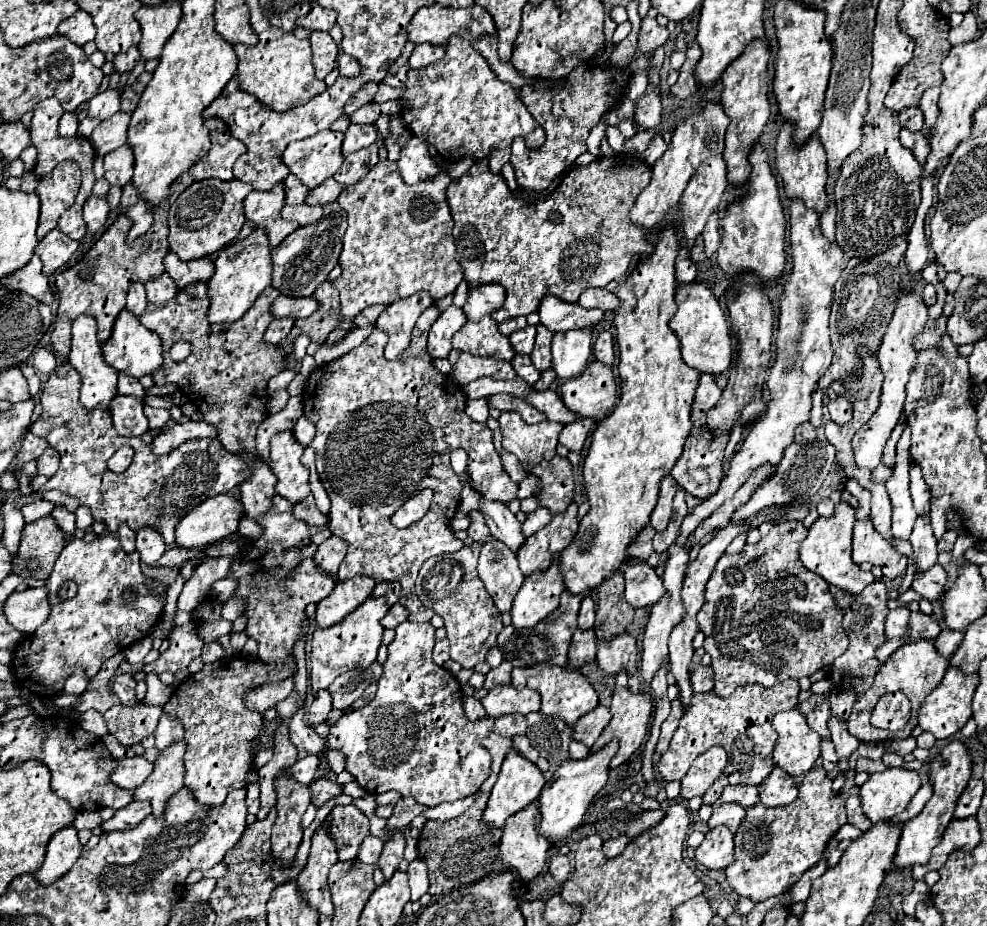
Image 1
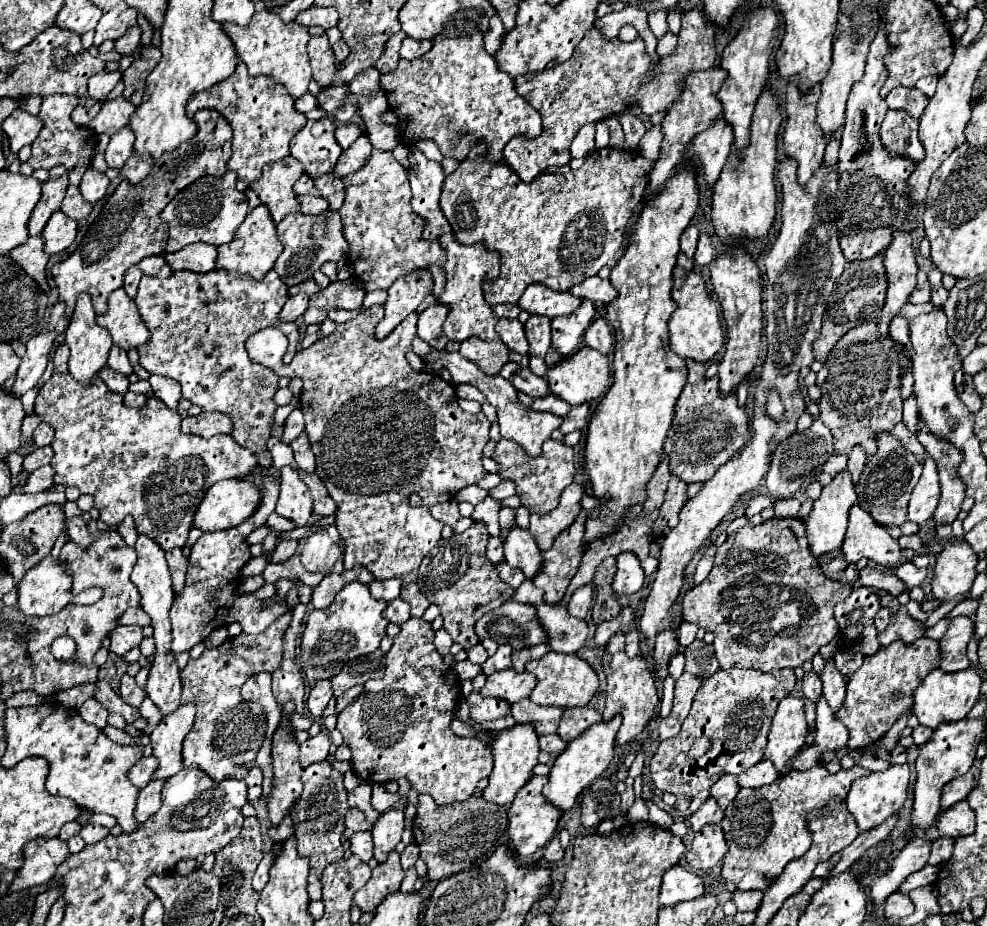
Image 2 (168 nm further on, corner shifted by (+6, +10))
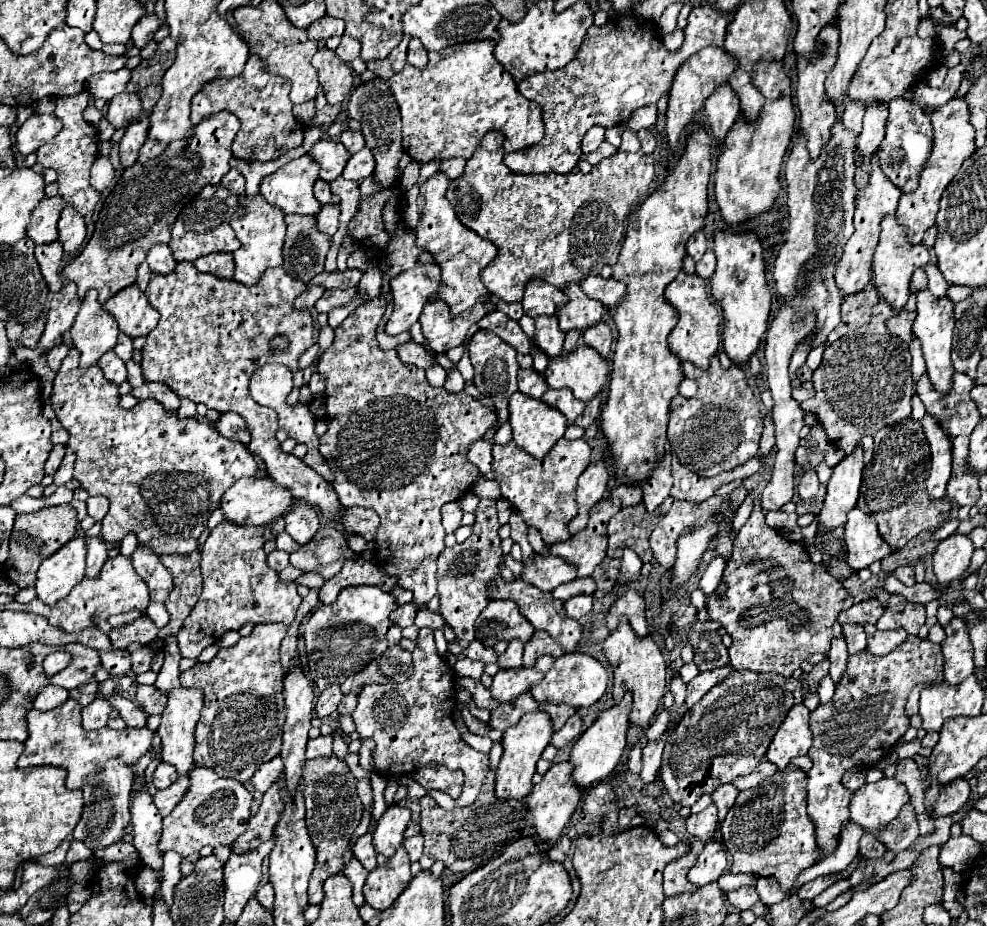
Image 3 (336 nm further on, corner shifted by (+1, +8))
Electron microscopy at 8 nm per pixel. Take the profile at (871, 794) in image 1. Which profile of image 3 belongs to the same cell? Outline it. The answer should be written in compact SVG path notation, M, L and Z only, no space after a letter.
M883 777L881 781L863 785L853 793L849 805L851 821L861 825L869 833L875 833L891 823L907 801L907 787L897 779Z

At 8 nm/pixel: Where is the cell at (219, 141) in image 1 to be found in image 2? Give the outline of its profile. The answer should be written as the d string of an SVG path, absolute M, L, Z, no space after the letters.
M212 109L198 111L194 115L194 121L198 125L196 135L190 141L182 143L176 149L176 153L164 155L160 171L156 171L156 163L154 163L150 175L144 177L142 181L138 183L130 183L128 179L120 181L110 201L108 199L104 201L104 207L96 217L96 221L90 225L88 233L84 235L82 245L78 245L78 249L68 259L52 267L52 277L58 285L60 299L66 303L68 315L74 311L76 297L80 291L88 291L92 295L94 311L102 315L108 307L106 305L108 295L114 289L122 287L126 269L140 263L140 259L144 259L146 255L164 253L168 227L160 219L160 213L176 197L176 193L200 177L206 175L220 177L226 173L226 163L230 159L230 145L232 145L232 129L228 121L218 111Z

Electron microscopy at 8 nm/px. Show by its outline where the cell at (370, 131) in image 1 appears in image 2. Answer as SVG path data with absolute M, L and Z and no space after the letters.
M344 123L336 129L336 141L342 149L348 149L356 139L360 137L360 125L356 123Z

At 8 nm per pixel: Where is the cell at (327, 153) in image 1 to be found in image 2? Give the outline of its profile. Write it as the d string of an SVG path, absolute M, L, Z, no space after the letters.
M322 117L318 121L308 121L292 139L292 157L304 165L304 171L312 179L330 173L342 153L342 147L334 139L334 129L334 121Z

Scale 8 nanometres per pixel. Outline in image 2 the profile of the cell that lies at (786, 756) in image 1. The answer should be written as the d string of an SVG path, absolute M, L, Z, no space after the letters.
M790 695L780 701L772 719L764 757L770 759L778 771L782 771L790 759L804 749L806 735L808 723L804 717L804 699Z

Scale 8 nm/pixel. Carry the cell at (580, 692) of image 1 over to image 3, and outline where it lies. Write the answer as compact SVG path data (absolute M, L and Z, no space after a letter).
M575 651L575 653L567 653L553 659L551 667L545 671L545 677L537 685L531 687L531 695L535 697L535 701L549 701L555 705L567 703L573 707L591 707L593 703L601 699L605 689L607 689L605 667L591 655Z

